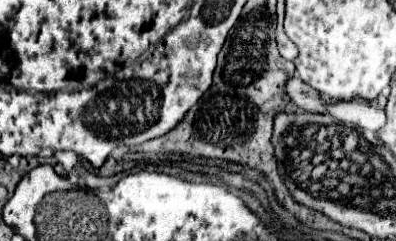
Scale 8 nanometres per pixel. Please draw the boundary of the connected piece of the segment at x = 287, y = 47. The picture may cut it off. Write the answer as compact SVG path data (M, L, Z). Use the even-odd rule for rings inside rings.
M278 21L278 29L276 29L276 39L278 39L278 51L280 51L280 55L284 57L284 59L288 59L288 61L292 61L296 55L298 55L298 49L296 49L296 45L286 37L286 33L284 33L284 27L282 27L282 21Z

